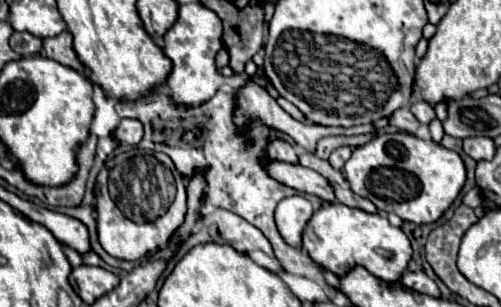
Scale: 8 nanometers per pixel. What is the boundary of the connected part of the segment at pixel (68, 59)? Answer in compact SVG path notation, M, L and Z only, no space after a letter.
M63 31L63 33L55 35L55 37L43 39L43 51L45 51L45 55L49 59L75 69L77 73L85 73L85 67L77 59L77 55L75 55L75 51L73 51L71 45L73 45L73 41L71 41L71 35L67 31Z

